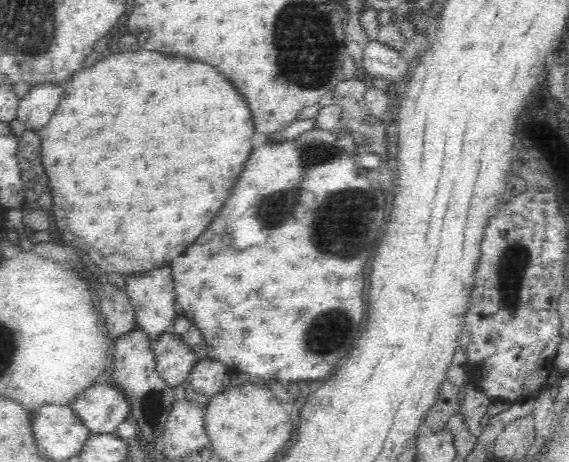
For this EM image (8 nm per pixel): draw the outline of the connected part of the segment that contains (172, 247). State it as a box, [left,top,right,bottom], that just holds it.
[40,50,252,276]

